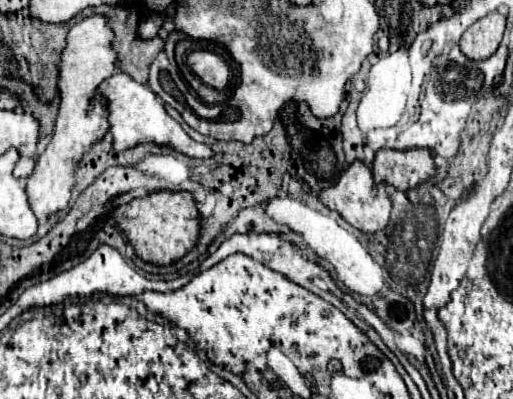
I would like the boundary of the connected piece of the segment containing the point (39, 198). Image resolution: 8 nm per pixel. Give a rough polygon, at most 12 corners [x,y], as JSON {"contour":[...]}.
{"contour":[[113,30],[67,34],[55,132],[27,178],[39,220],[69,204],[75,162],[109,130],[97,86],[117,72]]}

